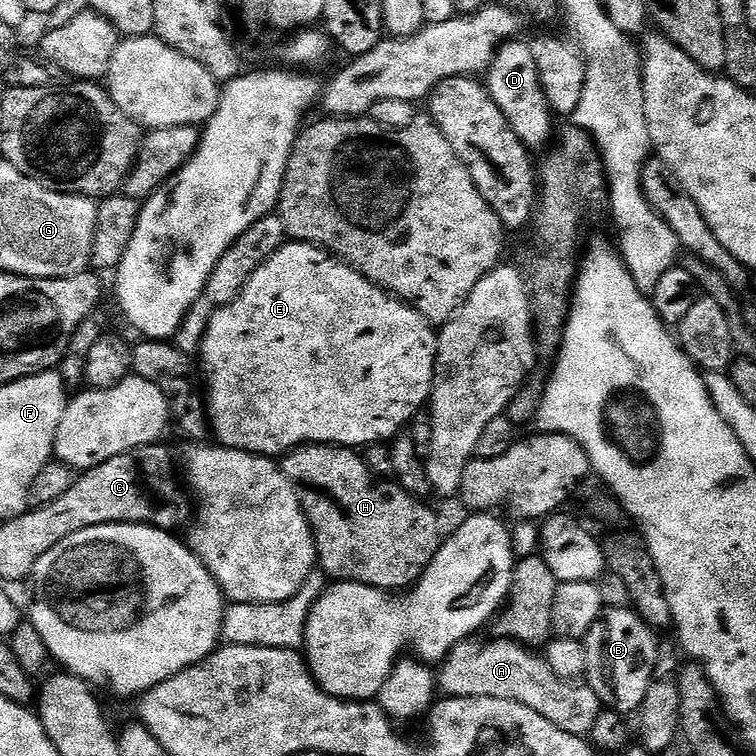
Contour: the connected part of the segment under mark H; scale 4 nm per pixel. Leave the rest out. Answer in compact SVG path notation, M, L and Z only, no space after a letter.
M301 444L287 453L279 461L279 466L296 487L316 539L316 558L325 577L336 582L349 580L385 590L407 590L419 581L434 554L438 554L442 535L435 510L424 504L428 502L400 487L399 483L378 478L368 469L359 451L334 444Z

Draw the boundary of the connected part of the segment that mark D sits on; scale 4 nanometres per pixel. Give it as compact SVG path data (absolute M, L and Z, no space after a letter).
M520 38L504 41L487 70L486 87L498 110L506 114L506 122L510 122L514 134L518 134L518 138L526 147L530 150L536 148L544 150L553 143L554 113L542 90L542 82L538 78L538 66L534 63L534 54L530 54L530 43L522 42Z

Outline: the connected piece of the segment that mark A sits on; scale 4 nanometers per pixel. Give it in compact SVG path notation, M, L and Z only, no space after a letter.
M469 638L455 644L438 668L438 688L445 697L506 698L530 706L534 714L542 714L546 722L554 722L566 734L587 737L598 722L602 705L598 694L584 682L558 678L547 659L514 640L492 638L489 644L479 644L479 639Z

